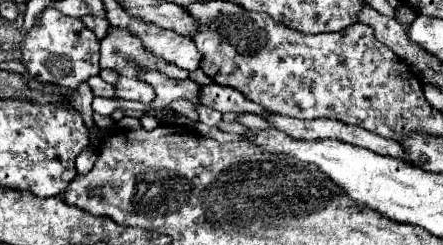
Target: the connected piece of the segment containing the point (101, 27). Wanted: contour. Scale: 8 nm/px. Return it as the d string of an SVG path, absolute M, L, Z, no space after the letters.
M84 16L82 18L82 22L96 34L96 38L98 40L102 40L106 34L108 34L108 30L110 30L110 24L106 22L106 18L98 18L98 16Z

